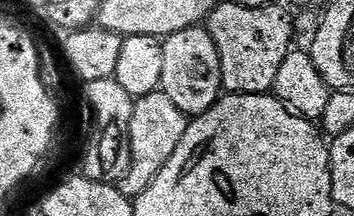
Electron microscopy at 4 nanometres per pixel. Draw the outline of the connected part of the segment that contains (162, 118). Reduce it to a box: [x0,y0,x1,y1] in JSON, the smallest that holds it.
[118,90,189,198]

